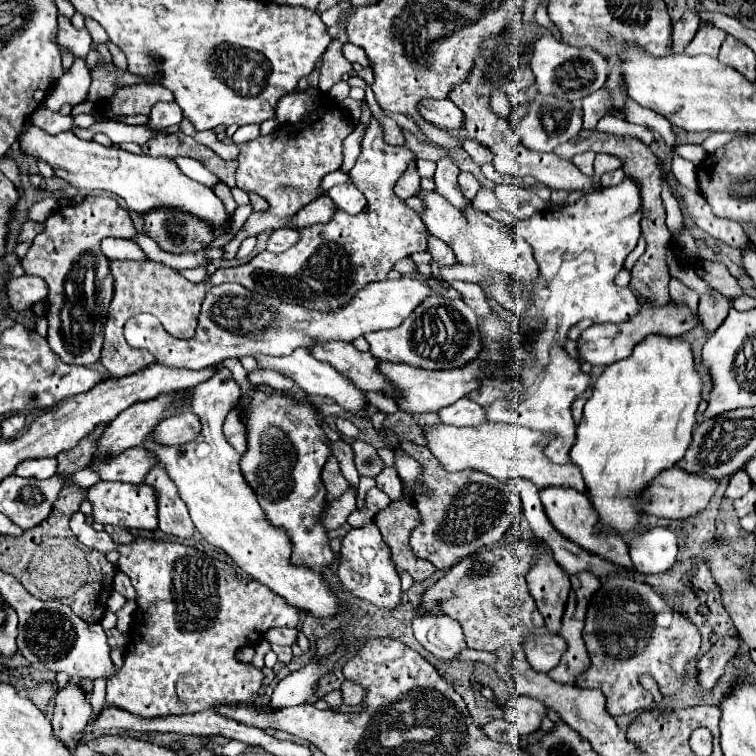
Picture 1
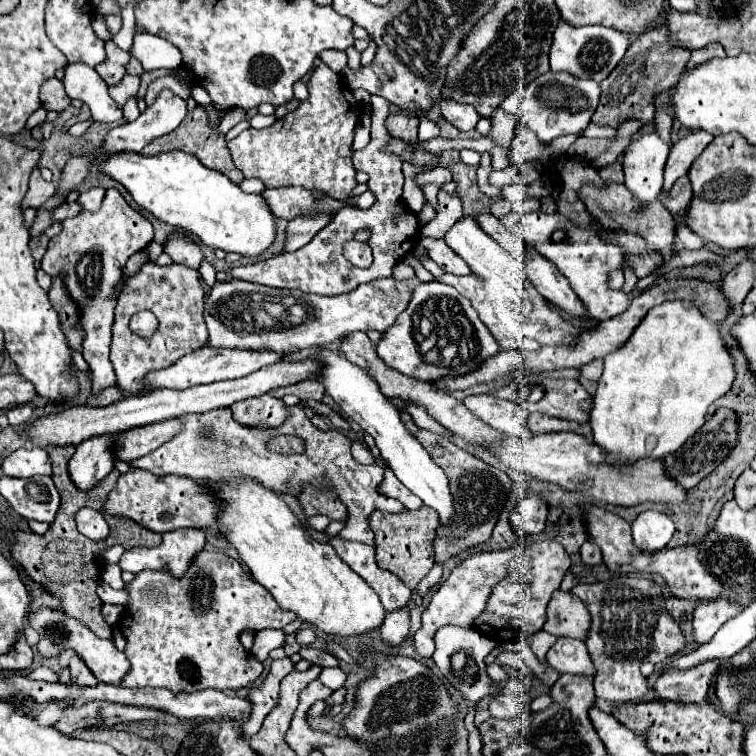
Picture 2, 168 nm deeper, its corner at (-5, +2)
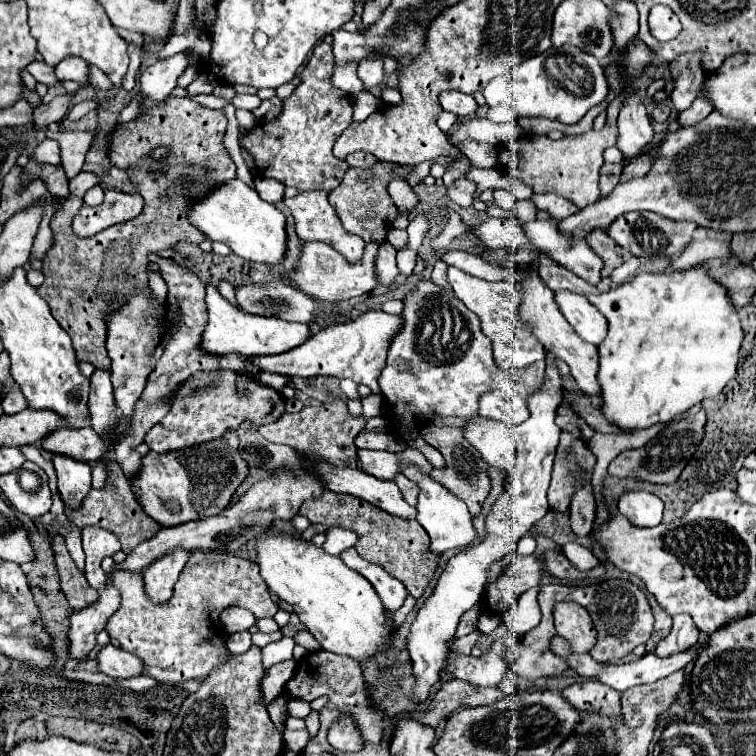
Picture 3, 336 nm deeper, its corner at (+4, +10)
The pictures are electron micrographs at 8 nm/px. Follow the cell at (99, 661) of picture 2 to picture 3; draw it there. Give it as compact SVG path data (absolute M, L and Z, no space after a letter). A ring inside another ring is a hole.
M114 644L102 646L102 650L96 656L98 672L112 676L112 678L132 678L140 674L140 658L132 656L130 652L124 652L122 648Z

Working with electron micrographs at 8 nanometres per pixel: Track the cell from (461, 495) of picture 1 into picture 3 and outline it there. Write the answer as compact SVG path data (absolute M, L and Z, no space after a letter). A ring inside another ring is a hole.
M424 426L420 430L420 436L434 446L438 452L442 452L446 466L444 468L434 468L432 470L432 478L438 480L440 484L444 484L450 492L454 492L454 496L458 496L460 500L466 502L468 510L472 516L480 514L482 502L486 500L486 496L490 494L490 476L488 476L488 464L482 460L480 452L476 452L476 448L472 448L472 444L468 444L462 436L460 436L460 428L436 428L436 426Z

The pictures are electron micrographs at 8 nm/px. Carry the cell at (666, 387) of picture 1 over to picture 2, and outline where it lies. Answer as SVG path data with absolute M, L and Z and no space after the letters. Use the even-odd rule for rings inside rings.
M667 300L655 308L651 308L645 318L641 320L641 324L633 330L633 334L629 336L629 340L625 340L625 344L617 350L611 352L611 356L605 356L605 370L603 370L603 376L599 380L599 386L597 386L597 392L595 392L595 406L591 410L591 428L593 428L593 440L599 448L603 448L609 456L609 462L613 462L615 466L625 466L625 464L633 464L637 458L661 458L669 452L675 452L679 450L703 424L705 424L705 416L707 416L707 408L721 396L725 396L729 392L729 388L733 386L733 380L735 380L737 372L735 372L735 360L733 356L729 354L723 338L721 338L721 332L719 332L719 324L717 322L711 322L707 320L699 306L693 302L693 300Z

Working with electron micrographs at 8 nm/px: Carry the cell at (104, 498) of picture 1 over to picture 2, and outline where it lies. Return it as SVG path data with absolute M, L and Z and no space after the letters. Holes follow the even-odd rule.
M131 470L117 480L117 486L105 502L105 512L111 516L127 516L153 532L171 532L177 528L207 530L217 522L217 500L205 496L199 480L187 476L155 476L145 470Z

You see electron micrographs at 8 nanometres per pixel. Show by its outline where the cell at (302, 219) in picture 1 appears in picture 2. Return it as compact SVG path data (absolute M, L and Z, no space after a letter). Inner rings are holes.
M267 188L263 198L267 200L271 212L285 220L293 220L299 214L313 214L317 210L337 212L343 206L321 192L309 192L305 188Z

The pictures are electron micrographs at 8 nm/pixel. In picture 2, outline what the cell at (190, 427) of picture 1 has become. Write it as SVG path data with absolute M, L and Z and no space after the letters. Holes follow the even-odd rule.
M173 418L173 420L125 430L117 434L113 440L113 456L117 456L117 460L123 460L123 462L133 462L157 450L161 444L171 440L181 428L183 428L181 420Z

